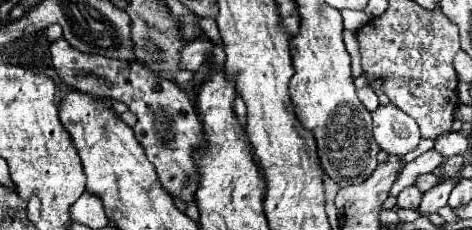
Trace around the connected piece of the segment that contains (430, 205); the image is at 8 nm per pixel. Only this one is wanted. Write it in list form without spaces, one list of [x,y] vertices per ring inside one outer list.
[[[445,178],[445,180],[441,180],[441,186],[435,186],[435,190],[425,192],[423,202],[419,206],[419,212],[421,214],[437,214],[439,208],[443,208],[447,204],[453,186],[455,186],[455,180],[453,178]]]

